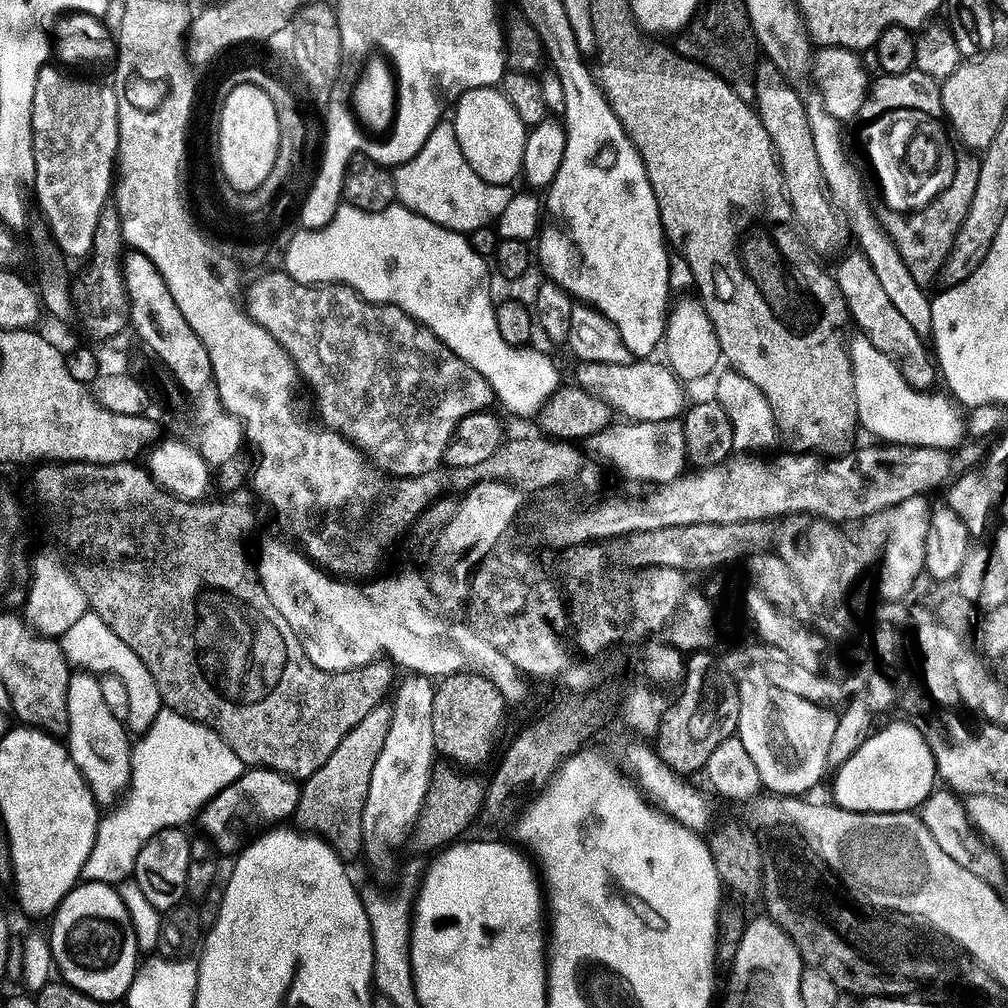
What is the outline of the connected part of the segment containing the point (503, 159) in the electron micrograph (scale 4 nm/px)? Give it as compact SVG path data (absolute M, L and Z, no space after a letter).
M461 90L447 101L446 122L454 126L458 146L478 178L503 188L521 179L530 129L516 121L503 95L492 90Z

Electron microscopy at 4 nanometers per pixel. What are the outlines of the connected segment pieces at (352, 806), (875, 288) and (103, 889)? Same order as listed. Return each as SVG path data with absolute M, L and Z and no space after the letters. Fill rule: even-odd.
M386 704L376 707L366 716L365 721L360 722L342 740L341 746L338 746L326 766L306 780L301 787L298 810L293 816L295 827L305 834L317 835L320 839L327 841L346 864L359 861L363 857L364 812L369 798L370 782L373 781L374 767L377 765L378 758L385 749L391 725L392 708Z
M853 250L835 271L836 284L842 290L846 298L849 317L860 328L861 335L867 337L868 341L879 353L885 354L900 368L900 373L906 378L912 388L920 391L931 391L934 384L938 382L938 370L926 352L923 337L917 334L910 322L894 307L894 302L887 297L878 274L874 273L873 267L864 253Z
M81 882L61 902L60 907L54 913L52 922L52 934L50 933L52 958L58 972L64 975L61 976L63 983L69 984L70 987L76 988L82 994L86 994L98 1002L102 1002L105 1006L112 1006L115 1000L123 1001L136 977L142 953L138 946L130 910L127 909L121 893L111 884Z

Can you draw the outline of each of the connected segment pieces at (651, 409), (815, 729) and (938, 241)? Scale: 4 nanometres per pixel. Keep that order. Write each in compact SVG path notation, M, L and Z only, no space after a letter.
M633 360L626 366L582 362L576 366L578 368L576 370L575 383L577 387L591 394L592 397L604 401L619 415L620 413L624 414L625 416L623 417L633 423L670 424L677 421L687 409L688 401L686 402L685 387L674 374L674 371L665 363L656 364L656 362L654 360Z
M756 668L740 683L742 710L738 737L751 761L758 766L762 782L769 793L781 797L807 797L829 771L830 745L838 729L838 716L820 704L799 697L776 683L771 675Z
M968 158L972 160L959 161L956 172L950 176L948 181L948 189L940 196L935 197L931 201L929 208L925 212L920 212L912 221L907 224L906 221L900 220L897 224L888 224L886 231L894 242L894 246L898 250L898 254L902 258L902 262L906 264L906 270L910 270L910 274L914 278L914 282L918 282L922 286L928 284L936 284L940 279L940 273L944 271L946 262L950 258L950 254L954 250L954 242L958 238L958 234L962 230L962 226L966 222L966 218L970 214L970 206L974 203L974 194L978 190L978 176L980 174L980 160L976 158Z

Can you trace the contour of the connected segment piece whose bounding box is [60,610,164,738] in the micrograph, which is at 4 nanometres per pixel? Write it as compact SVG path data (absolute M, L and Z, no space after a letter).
M92 610L83 615L81 621L60 638L60 645L73 669L98 676L111 675L126 683L130 699L130 718L126 722L129 733L139 738L149 732L158 714L164 710L158 684L146 669L146 664L118 638L100 615Z

